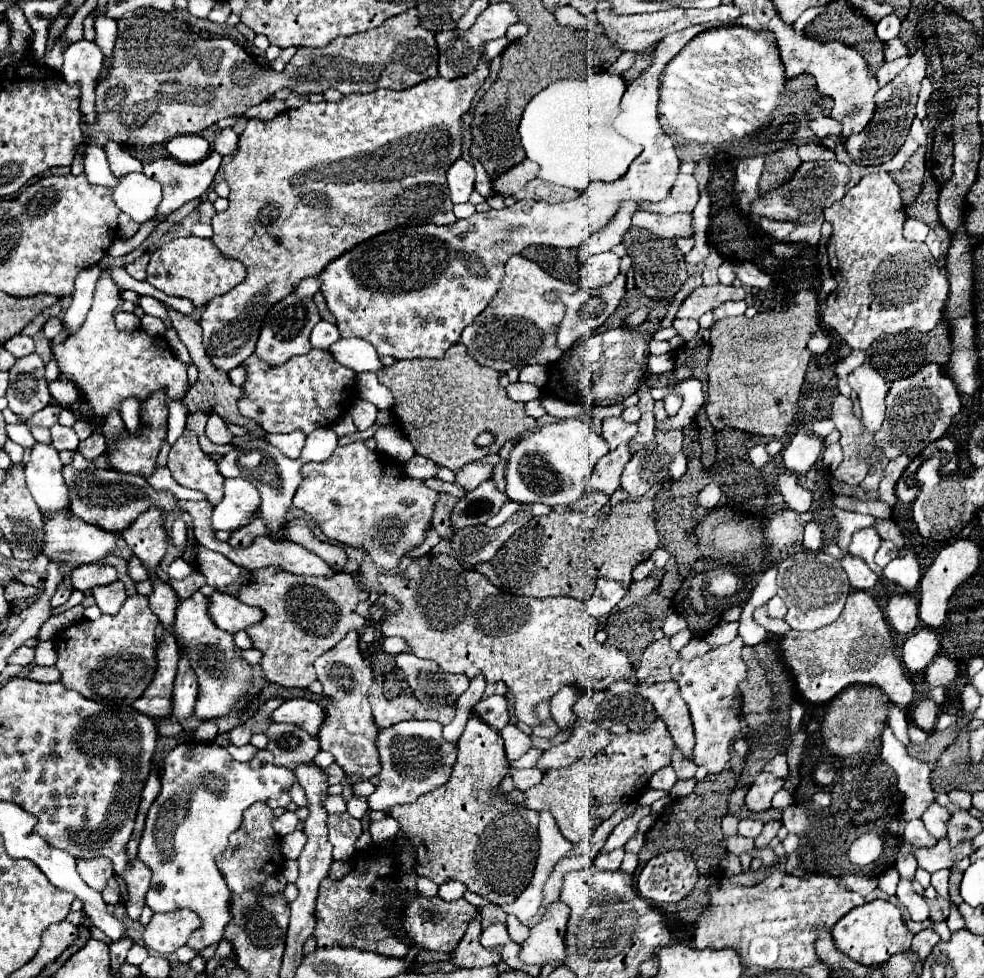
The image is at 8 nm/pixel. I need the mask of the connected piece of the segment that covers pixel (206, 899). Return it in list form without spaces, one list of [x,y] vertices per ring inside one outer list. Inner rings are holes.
[[[199,742],[199,744],[179,744],[163,758],[163,776],[161,776],[161,790],[155,802],[149,808],[143,838],[139,844],[139,858],[151,868],[151,888],[147,892],[147,906],[153,912],[171,912],[189,908],[199,914],[203,926],[193,932],[187,946],[197,954],[221,942],[223,930],[231,920],[229,914],[229,898],[231,892],[225,884],[223,874],[219,872],[215,858],[223,854],[227,848],[227,838],[235,832],[243,822],[243,810],[255,802],[265,802],[269,808],[287,808],[291,804],[289,790],[295,782],[293,770],[279,768],[273,764],[271,752],[259,750],[249,762],[237,762],[229,756],[229,752],[215,744],[215,742]]]

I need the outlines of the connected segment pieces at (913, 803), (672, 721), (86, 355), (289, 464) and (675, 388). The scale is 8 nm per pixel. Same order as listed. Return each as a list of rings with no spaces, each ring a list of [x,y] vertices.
[[[891,728],[883,732],[883,748],[879,760],[891,766],[899,776],[899,790],[905,794],[905,820],[921,818],[929,804],[935,802],[935,792],[929,782],[929,764],[907,754],[905,746],[893,736]]]
[[[663,682],[663,684],[639,686],[637,692],[655,706],[659,718],[667,724],[667,730],[671,732],[679,750],[683,750],[683,754],[691,758],[695,736],[689,718],[689,708],[679,694],[679,686],[675,682]]]
[[[103,272],[97,280],[91,310],[81,328],[67,340],[51,346],[59,370],[75,378],[79,394],[93,406],[93,416],[97,418],[105,418],[113,408],[121,408],[121,402],[129,396],[137,396],[143,404],[151,392],[167,388],[169,402],[183,396],[187,388],[187,366],[169,350],[163,336],[149,336],[143,328],[125,332],[115,326],[113,314],[117,298],[117,286],[109,272]]]
[[[257,440],[257,442],[239,442],[233,444],[233,450],[227,452],[219,462],[219,472],[223,478],[245,478],[253,486],[259,488],[263,498],[263,514],[261,520],[267,528],[267,536],[275,542],[287,540],[285,538],[285,526],[289,522],[289,508],[295,490],[301,484],[301,460],[291,460],[285,454],[281,454],[279,448],[275,448],[269,442]]]
[[[689,378],[685,382],[678,382],[674,385],[666,386],[663,388],[652,388],[650,390],[651,396],[654,400],[660,400],[665,397],[669,392],[676,392],[683,398],[682,406],[677,416],[669,418],[665,424],[661,424],[659,428],[685,428],[693,422],[695,414],[699,412],[699,408],[703,406],[703,386],[699,380]]]

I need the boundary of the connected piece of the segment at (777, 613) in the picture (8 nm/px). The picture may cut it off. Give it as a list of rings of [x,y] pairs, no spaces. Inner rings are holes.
[[[779,596],[771,598],[767,602],[767,608],[769,608],[769,616],[771,618],[785,618],[785,614],[787,614],[787,606],[785,606],[785,602]]]

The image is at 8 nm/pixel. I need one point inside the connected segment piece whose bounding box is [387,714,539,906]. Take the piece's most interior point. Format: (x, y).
(466, 830)

